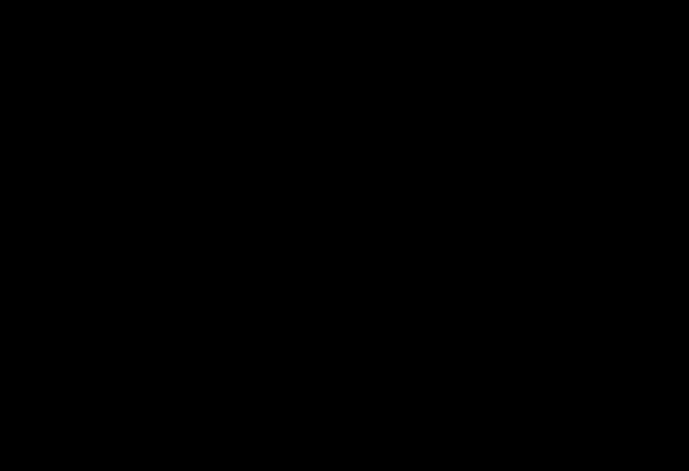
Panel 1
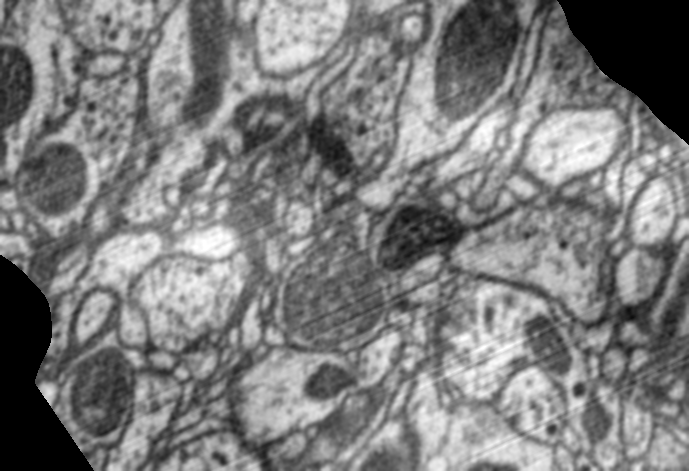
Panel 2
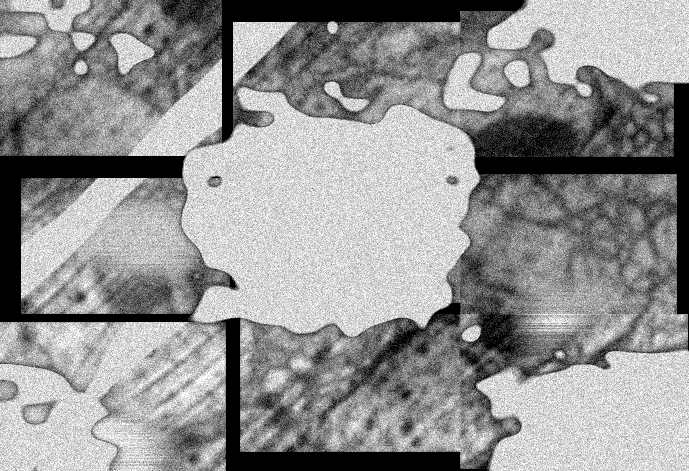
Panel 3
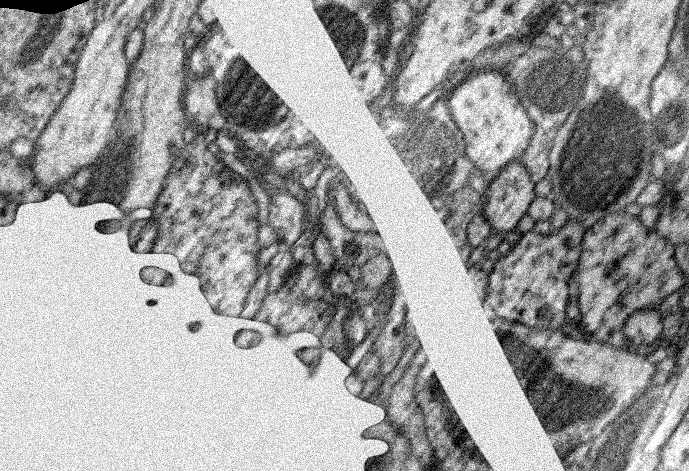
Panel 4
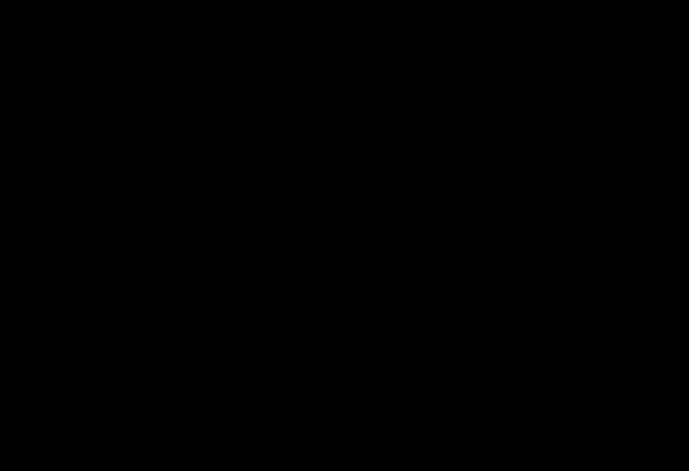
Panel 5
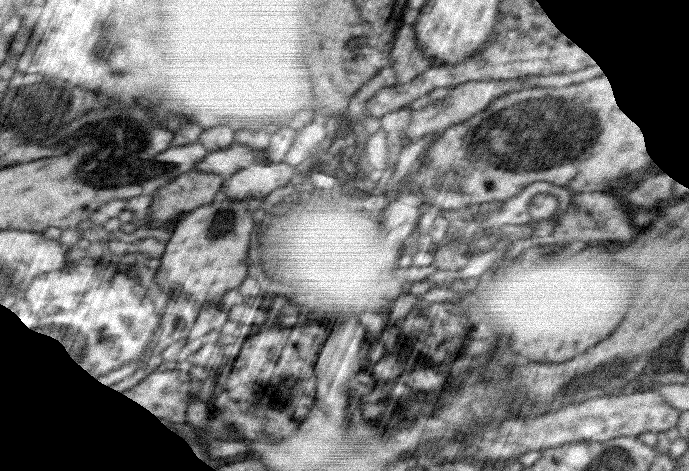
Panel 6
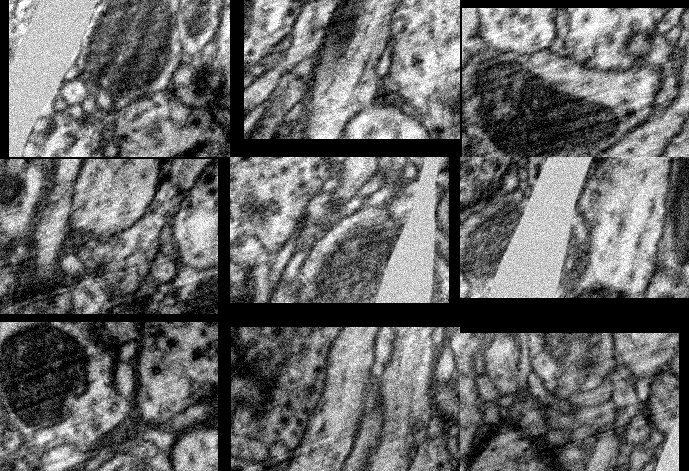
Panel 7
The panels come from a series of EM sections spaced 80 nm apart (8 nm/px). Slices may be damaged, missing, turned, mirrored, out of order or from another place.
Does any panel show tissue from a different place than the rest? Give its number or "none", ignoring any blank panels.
3

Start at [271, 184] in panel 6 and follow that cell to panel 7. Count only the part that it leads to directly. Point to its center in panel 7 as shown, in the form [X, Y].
[669, 408]

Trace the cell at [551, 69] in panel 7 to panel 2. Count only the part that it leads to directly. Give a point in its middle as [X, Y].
[558, 250]

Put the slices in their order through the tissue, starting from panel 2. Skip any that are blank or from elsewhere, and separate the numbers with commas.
2, 6, 4, 7

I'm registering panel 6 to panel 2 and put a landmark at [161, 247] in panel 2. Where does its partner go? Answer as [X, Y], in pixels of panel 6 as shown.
[319, 416]

